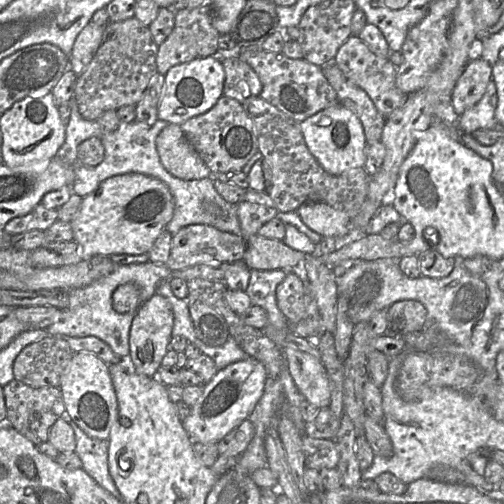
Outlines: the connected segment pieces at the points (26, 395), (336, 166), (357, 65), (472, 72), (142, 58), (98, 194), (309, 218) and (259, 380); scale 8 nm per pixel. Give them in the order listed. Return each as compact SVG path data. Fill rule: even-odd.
M13 379L3 387L7 423L36 446L47 442L50 428L66 412L59 387L33 388Z
M337 103L300 123L306 146L323 170L331 175L340 175L350 169L365 165L366 139L357 116Z
M351 35L339 48L333 62L345 78L367 93L378 112L387 118L396 109L402 107L408 95L401 92L395 83L396 67L387 58L381 58L370 51L366 43L358 36Z
M480 57L470 60L449 97L455 113L460 116L477 104L491 80L489 63Z
M132 17L119 22L108 22L99 48L85 70L77 76L73 101L86 120L98 120L108 110L135 106L157 73L158 45L148 26Z
M126 173L104 180L99 187L83 197L80 210L70 222L73 241L82 250L82 260L93 256L110 256L113 254L140 255L148 253L157 237L166 230L174 214L175 202L168 186L159 179L141 174Z
M324 202L304 203L296 212L308 228L322 237L343 238L350 231L350 217Z
M249 357L218 370L204 385L203 394L191 407L190 415L182 421L191 442L217 443L248 419L263 395L267 373L264 365Z

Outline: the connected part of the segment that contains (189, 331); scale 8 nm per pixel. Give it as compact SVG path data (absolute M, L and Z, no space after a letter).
M169 280L161 282L156 293L164 296L172 306L174 314L172 336L183 336L189 343L200 348L200 340L195 335L187 301L185 299L179 299L173 294Z

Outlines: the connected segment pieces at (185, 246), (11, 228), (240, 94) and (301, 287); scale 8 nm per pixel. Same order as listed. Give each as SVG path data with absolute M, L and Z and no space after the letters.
M192 224L183 227L172 236L170 256L165 263L170 270L182 270L198 264L223 264L243 260L246 251L246 239L228 232L222 232L204 224Z
M41 203L30 212L8 221L2 230L8 235L20 234L31 230L47 230L58 220L58 209L46 208Z
M227 58L221 62L225 71L224 96L240 103L260 96L262 83L247 63L238 58Z
M287 273L283 282L276 288L277 306L290 324L305 318L305 285L295 273Z

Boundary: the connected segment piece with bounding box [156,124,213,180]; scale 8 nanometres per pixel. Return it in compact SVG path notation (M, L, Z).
M168 124L157 136L156 147L164 168L182 180L200 180L213 173L186 139L181 126Z

